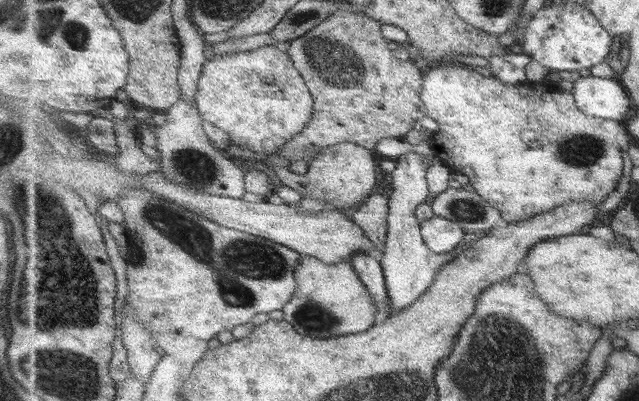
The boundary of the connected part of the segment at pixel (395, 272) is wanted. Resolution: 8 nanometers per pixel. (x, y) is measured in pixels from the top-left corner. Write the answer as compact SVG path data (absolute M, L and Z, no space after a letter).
M408 152L396 161L397 165L390 174L392 186L389 191L390 212L386 251L380 256L386 278L388 297L390 298L390 310L395 313L415 304L429 290L429 287L436 280L437 273L446 264L449 264L464 252L467 245L471 245L492 230L479 230L477 233L466 232L463 243L449 254L440 255L433 252L423 238L422 223L416 217L417 207L430 196L428 183L430 161L427 161L423 155L417 154L417 152Z

